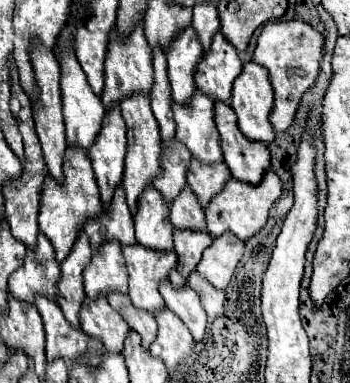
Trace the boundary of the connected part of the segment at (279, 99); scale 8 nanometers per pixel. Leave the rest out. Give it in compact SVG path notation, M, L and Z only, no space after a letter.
M273 21L261 29L253 61L269 71L269 79L275 91L275 103L271 111L271 125L275 131L287 131L293 123L303 93L315 83L319 75L321 51L323 35L303 21Z

